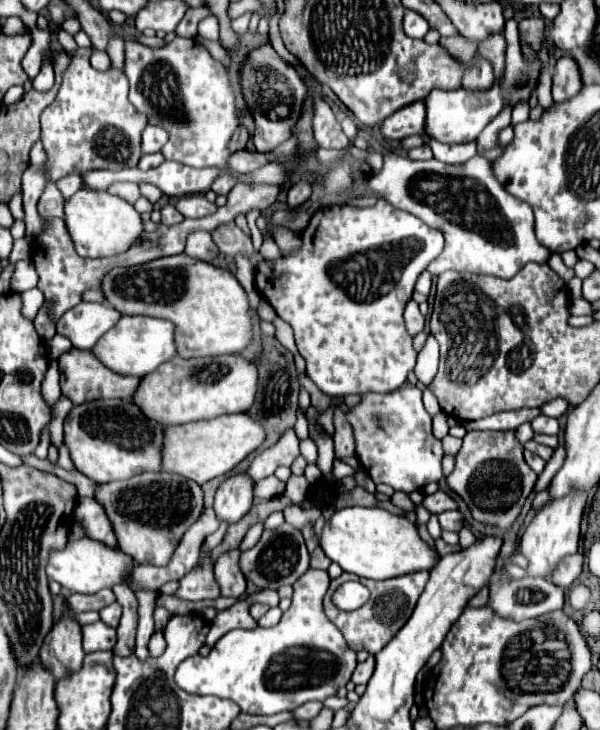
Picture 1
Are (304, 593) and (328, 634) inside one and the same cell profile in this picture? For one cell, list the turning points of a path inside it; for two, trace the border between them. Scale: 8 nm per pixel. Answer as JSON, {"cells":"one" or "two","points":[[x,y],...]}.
{"cells":"one","points":[[314,603]]}

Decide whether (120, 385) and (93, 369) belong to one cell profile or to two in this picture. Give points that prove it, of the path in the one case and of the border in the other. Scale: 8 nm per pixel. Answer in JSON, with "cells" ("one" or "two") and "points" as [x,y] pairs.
{"cells":"one","points":[[107,374]]}

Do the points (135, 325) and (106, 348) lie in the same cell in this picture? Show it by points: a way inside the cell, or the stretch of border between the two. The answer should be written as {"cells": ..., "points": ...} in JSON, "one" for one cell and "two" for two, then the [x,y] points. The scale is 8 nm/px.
{"cells":"one","points":[[120,342]]}

